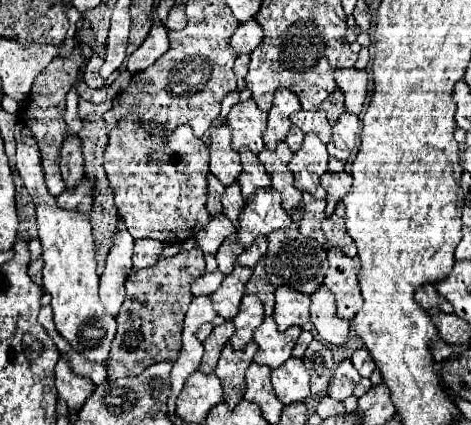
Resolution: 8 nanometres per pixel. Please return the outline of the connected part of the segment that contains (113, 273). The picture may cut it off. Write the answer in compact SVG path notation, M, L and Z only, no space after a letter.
M119 229L115 239L113 239L113 245L109 249L109 255L107 255L105 273L101 275L99 295L101 295L105 309L113 317L119 313L119 307L121 307L123 297L125 297L123 283L127 279L127 273L133 269L133 265L131 265L133 243L135 243L135 239L129 235L129 231Z

